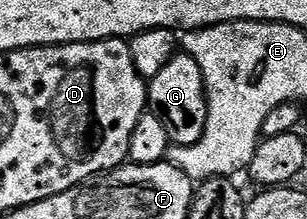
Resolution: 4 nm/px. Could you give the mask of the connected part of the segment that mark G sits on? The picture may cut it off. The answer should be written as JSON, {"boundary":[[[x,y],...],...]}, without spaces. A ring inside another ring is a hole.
{"boundary":[[[177,54],[161,69],[161,74],[150,77],[147,86],[149,111],[161,118],[165,134],[169,134],[172,145],[189,146],[195,144],[201,134],[205,134],[207,121],[207,88],[203,84],[201,66],[192,56]]]}

